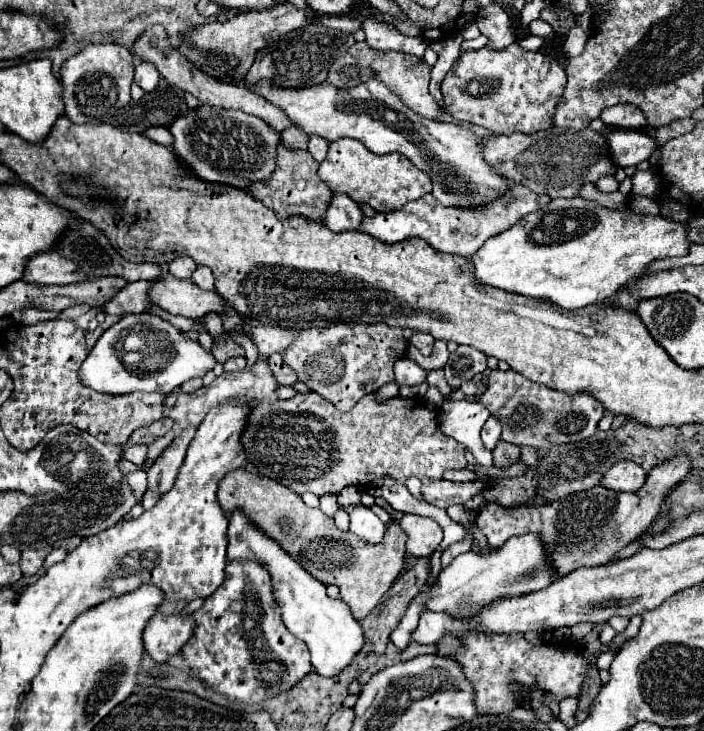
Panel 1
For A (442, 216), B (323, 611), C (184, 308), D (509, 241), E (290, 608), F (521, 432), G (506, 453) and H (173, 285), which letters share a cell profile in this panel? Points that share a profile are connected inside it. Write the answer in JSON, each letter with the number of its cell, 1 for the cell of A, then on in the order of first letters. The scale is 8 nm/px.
{"A":1,"B":2,"C":3,"D":4,"E":2,"F":5,"G":6,"H":3}

